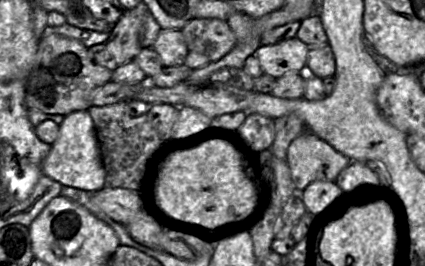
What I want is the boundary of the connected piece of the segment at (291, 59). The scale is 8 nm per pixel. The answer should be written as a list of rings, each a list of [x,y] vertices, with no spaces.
[[[296,36],[272,45],[260,45],[254,55],[263,73],[278,79],[287,73],[306,73],[309,50]]]

